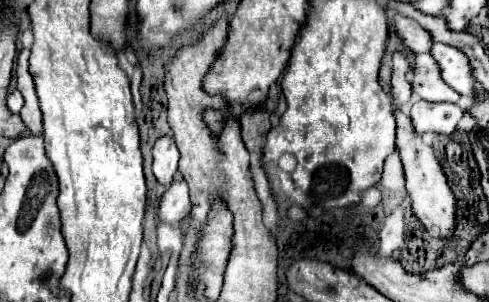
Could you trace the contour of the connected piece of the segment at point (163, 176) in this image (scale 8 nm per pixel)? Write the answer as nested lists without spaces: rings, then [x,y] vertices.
[[[162,136],[154,144],[154,176],[162,186],[170,186],[174,176],[178,174],[178,158],[180,152],[176,148],[174,138]]]

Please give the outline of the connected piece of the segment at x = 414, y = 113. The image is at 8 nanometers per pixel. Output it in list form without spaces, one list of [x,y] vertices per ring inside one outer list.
[[[418,100],[412,104],[410,120],[412,128],[416,128],[416,134],[436,132],[436,134],[452,134],[458,120],[462,118],[462,108],[458,104],[434,104]]]

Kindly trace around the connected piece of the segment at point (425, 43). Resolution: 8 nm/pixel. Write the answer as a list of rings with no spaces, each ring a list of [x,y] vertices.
[[[394,14],[392,26],[398,38],[404,42],[404,46],[408,46],[412,52],[430,52],[432,38],[426,30],[422,30],[422,26],[416,20],[406,18],[402,14]]]

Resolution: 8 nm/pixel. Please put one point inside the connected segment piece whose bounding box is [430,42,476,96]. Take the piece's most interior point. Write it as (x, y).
(454, 68)

